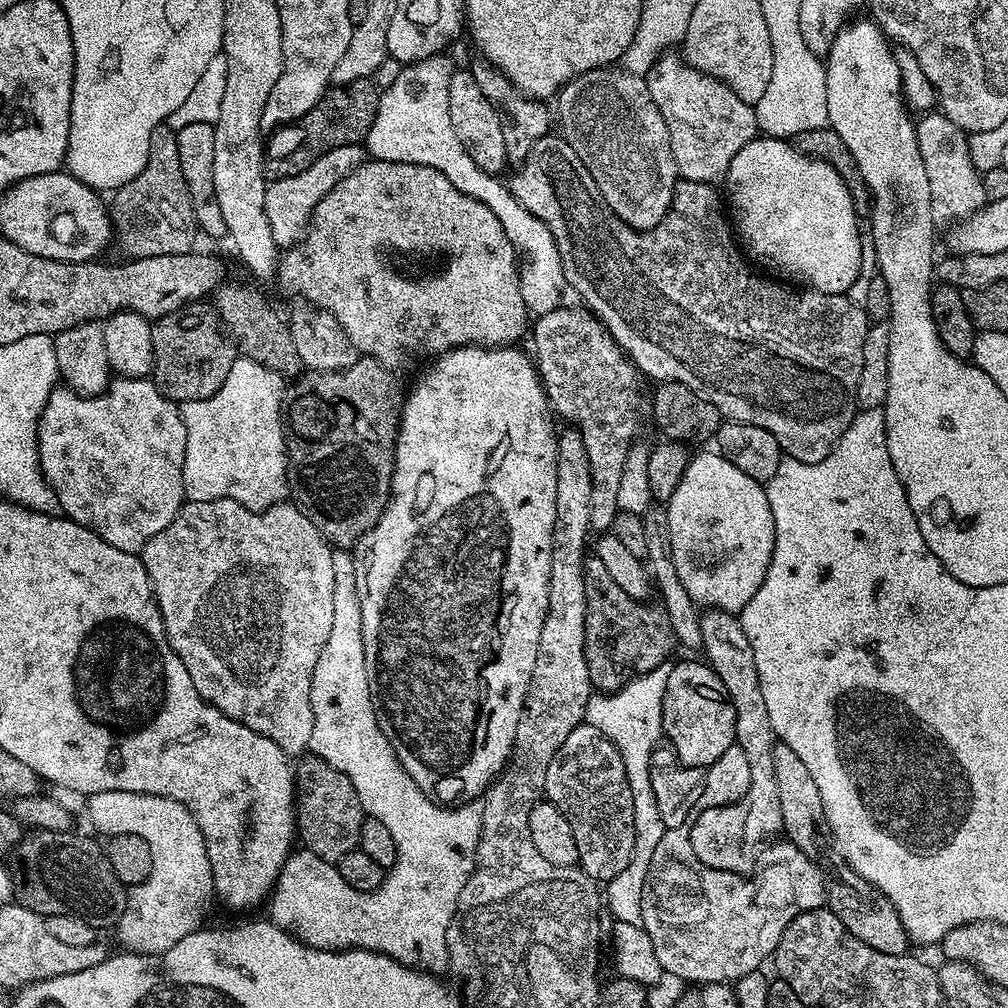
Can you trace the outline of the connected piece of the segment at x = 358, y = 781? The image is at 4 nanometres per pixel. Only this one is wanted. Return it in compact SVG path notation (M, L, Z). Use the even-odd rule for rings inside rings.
M348 550L333 551L332 558L334 623L322 654L318 654L314 682L310 682L314 730L308 748L311 755L330 762L334 770L350 778L365 817L382 822L394 834L398 854L378 890L356 892L346 886L339 870L324 872L326 862L322 858L307 850L293 851L270 893L267 915L273 924L312 948L365 948L425 972L440 974L448 968L446 930L450 930L458 898L476 868L484 805L437 804L398 762L386 734L382 734L382 726L378 726L370 694L354 558Z

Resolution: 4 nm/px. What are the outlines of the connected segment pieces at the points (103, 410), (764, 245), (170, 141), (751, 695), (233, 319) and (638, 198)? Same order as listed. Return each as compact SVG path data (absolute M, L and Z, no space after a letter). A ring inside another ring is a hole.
M116 378L109 383L107 390L98 396L79 396L77 392L67 386L53 388L36 426L36 445L38 446L40 468L44 471L44 481L52 488L59 511L69 520L86 526L94 534L98 534L103 540L110 542L110 546L118 546L118 550L139 554L146 546L146 542L150 542L150 538L154 538L154 534L162 534L162 530L166 530L166 526L170 526L170 522L174 522L174 518L186 503L182 486L182 466L186 454L186 426L180 417L177 401L167 400L151 379Z
M761 135L755 143L742 146L742 150L734 154L726 187L732 195L730 216L739 243L749 257L757 256L766 267L777 272L777 277L788 282L792 279L793 285L813 292L844 294L849 291L847 288L855 282L855 276L860 272L866 244L860 241L860 224L856 221L856 204L852 201L853 189L848 187L834 166L815 156L805 156L796 149L795 143L787 139Z
M162 123L150 134L150 154L142 174L111 193L110 215L115 243L125 252L128 260L155 256L177 256L197 247L198 229L190 190L182 178L182 162L178 159L176 131Z
M717 608L701 611L700 629L702 630L702 652L706 654L705 661L718 674L718 678L722 679L728 698L734 706L735 745L740 747L746 756L746 762L749 763L750 786L747 787L746 794L738 802L727 804L724 807L701 809L693 817L688 828L690 844L694 849L694 854L703 865L710 866L712 869L722 868L724 871L746 876L754 866L756 854L762 842L782 830L781 799L778 797L778 780L775 777L773 758L773 746L776 739L773 734L773 726L770 724L770 716L767 713L766 700L762 695L761 682L754 661L754 650L750 649L750 642L746 638L746 630L742 630L739 615L723 612Z
M225 282L214 293L214 307L224 323L224 329L236 343L237 353L243 359L258 362L285 378L301 375L302 365L298 350L294 350L294 338L290 338L288 321L264 301L264 296L258 289L251 288L248 284Z
M620 66L595 68L586 74L576 76L569 84L565 84L556 93L554 103L560 107L560 116L558 112L558 128L560 124L561 129L559 128L559 131L562 133L564 139L568 141L569 146L578 154L578 158L582 158L586 170L590 170L590 174L602 194L602 198L608 203L612 213L618 218L622 218L622 222L626 222L632 228L647 230L658 226L658 222L662 222L662 218L668 212L668 207L672 204L672 195L678 183L678 173L676 163L674 162L674 154L670 150L670 130L666 130L666 118L662 118L658 106L654 106L654 98L650 98L647 79L643 76L636 76L633 72L626 72Z

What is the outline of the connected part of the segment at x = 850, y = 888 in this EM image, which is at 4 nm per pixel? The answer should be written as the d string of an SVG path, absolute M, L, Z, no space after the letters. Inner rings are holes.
M839 862L826 868L827 875L832 875L831 883L827 885L828 911L834 913L846 926L854 938L866 942L866 946L874 946L874 950L882 950L882 954L903 956L909 951L910 941L902 922L898 918L898 910L886 898L884 893L876 889L875 884L866 882L865 876L860 876L852 869L851 863Z

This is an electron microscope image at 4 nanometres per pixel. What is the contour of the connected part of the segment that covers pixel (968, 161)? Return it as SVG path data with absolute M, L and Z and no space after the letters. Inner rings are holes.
M939 110L924 114L921 120L915 121L915 125L918 150L926 168L926 178L930 178L933 220L959 222L971 212L983 208L986 203L984 182L981 173L976 173L976 164L972 161L971 150L968 149L969 137Z

